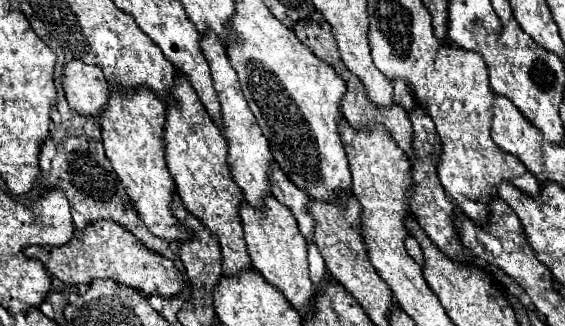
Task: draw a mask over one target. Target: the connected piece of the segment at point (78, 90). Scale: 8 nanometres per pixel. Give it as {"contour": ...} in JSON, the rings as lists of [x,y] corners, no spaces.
{"contour":[[[72,60],[66,64],[62,86],[68,104],[82,116],[100,116],[110,100],[104,72],[98,66],[88,66],[80,60]]]}

